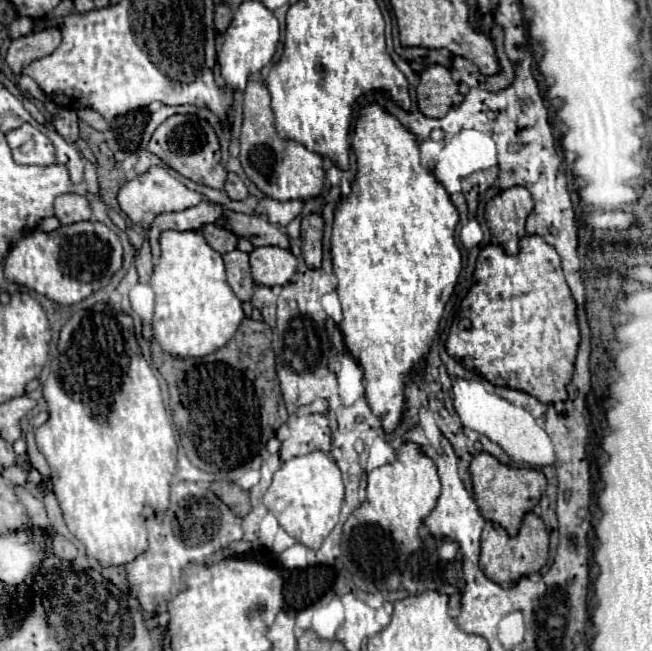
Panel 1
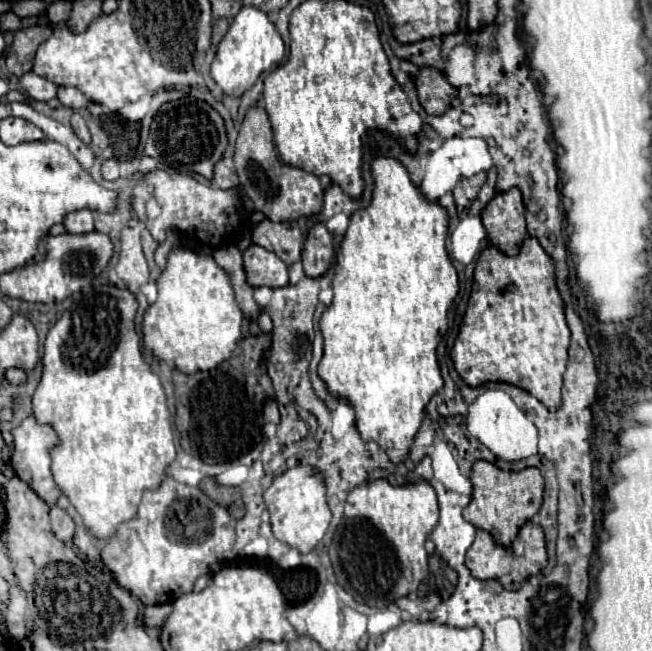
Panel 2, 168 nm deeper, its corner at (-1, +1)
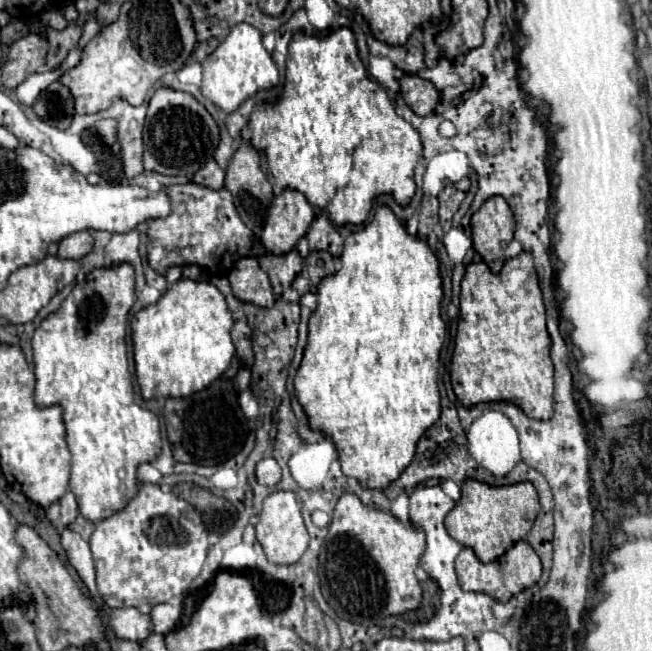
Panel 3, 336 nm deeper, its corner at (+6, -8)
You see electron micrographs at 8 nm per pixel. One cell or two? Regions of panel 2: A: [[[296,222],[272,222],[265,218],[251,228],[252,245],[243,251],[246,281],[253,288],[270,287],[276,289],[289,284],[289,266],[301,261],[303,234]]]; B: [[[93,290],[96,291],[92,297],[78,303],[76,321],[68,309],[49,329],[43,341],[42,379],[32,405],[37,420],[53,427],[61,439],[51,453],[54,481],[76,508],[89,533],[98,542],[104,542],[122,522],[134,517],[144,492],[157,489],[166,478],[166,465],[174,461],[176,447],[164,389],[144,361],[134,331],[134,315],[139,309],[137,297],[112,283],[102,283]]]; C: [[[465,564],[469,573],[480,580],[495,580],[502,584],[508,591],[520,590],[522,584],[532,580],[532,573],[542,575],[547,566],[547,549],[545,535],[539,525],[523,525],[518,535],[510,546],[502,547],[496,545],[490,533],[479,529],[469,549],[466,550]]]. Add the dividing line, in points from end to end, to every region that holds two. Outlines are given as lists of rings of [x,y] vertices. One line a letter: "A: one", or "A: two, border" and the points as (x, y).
A: two, border (252, 244), (255, 243), (271, 250), (288, 266)
B: one
C: one

